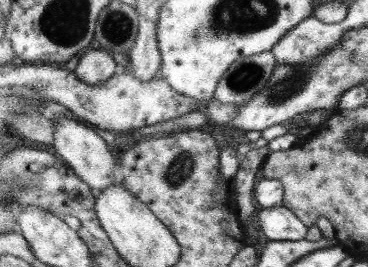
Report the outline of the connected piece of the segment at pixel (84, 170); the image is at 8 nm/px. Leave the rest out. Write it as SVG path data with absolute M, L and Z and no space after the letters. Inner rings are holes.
M60 117L56 123L53 123L53 127L55 135L52 145L56 149L56 155L75 172L80 180L87 184L94 194L102 192L118 179L117 161L108 150L106 141L96 133L94 127L76 118L67 117Z

